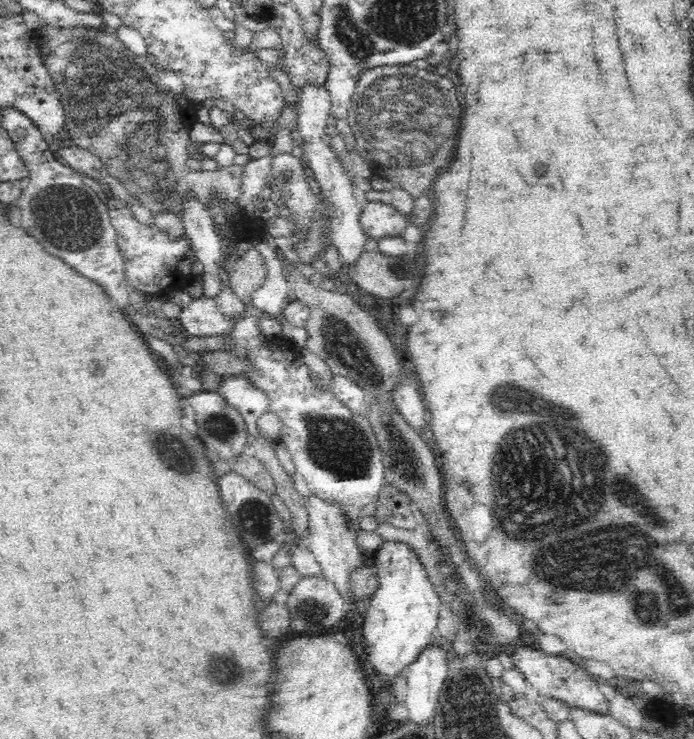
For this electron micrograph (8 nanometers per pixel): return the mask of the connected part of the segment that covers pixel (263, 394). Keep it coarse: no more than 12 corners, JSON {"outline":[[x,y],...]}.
{"outline":[[224,375],[218,390],[244,417],[250,438],[270,410],[270,393],[245,375]]}

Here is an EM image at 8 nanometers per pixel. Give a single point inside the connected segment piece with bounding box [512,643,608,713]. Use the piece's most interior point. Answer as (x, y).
(555, 676)

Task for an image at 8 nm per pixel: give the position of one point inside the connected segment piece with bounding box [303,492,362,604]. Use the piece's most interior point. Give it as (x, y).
(331, 537)

